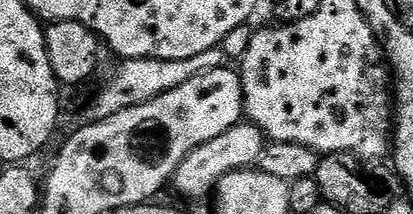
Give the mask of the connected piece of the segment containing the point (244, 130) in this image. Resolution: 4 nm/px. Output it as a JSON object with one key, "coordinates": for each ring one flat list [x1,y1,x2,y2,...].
{"coordinates":[[241,120,234,128,222,132,222,136,214,136,214,140,206,140,172,174,171,189,176,189,184,198,204,198,215,191,219,182,236,170,247,170,259,163,266,145,264,133,247,120]]}

